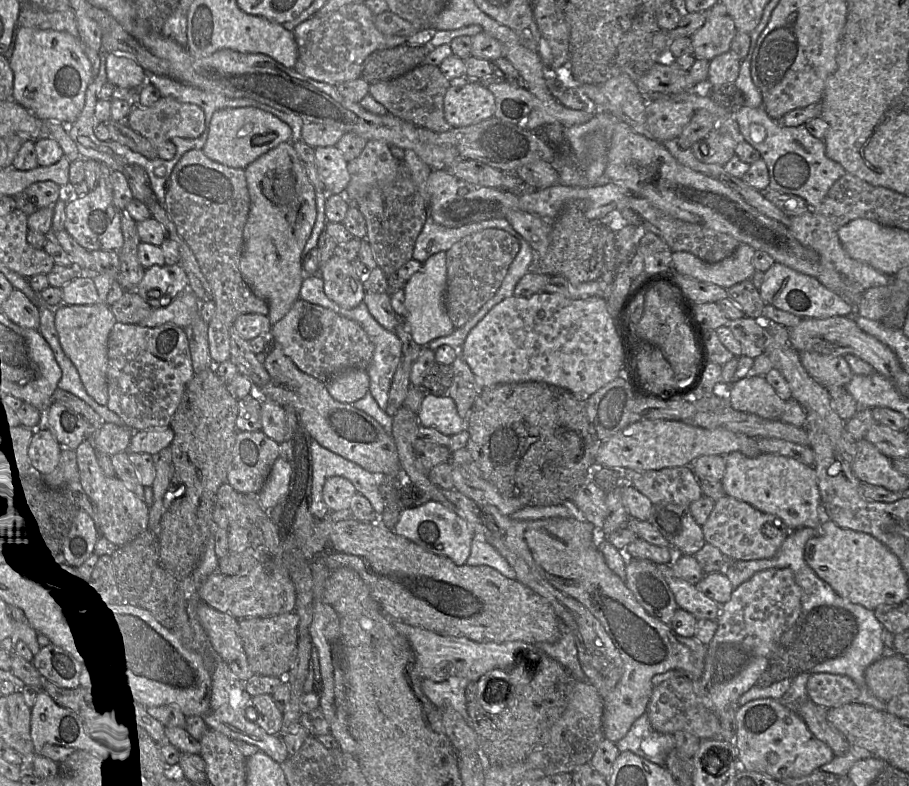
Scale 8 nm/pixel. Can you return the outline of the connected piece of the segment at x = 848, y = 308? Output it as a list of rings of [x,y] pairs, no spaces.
[[[778,262],[763,273],[759,292],[765,304],[773,305],[801,318],[828,318],[854,313],[853,304],[824,286],[815,277],[800,273]]]

